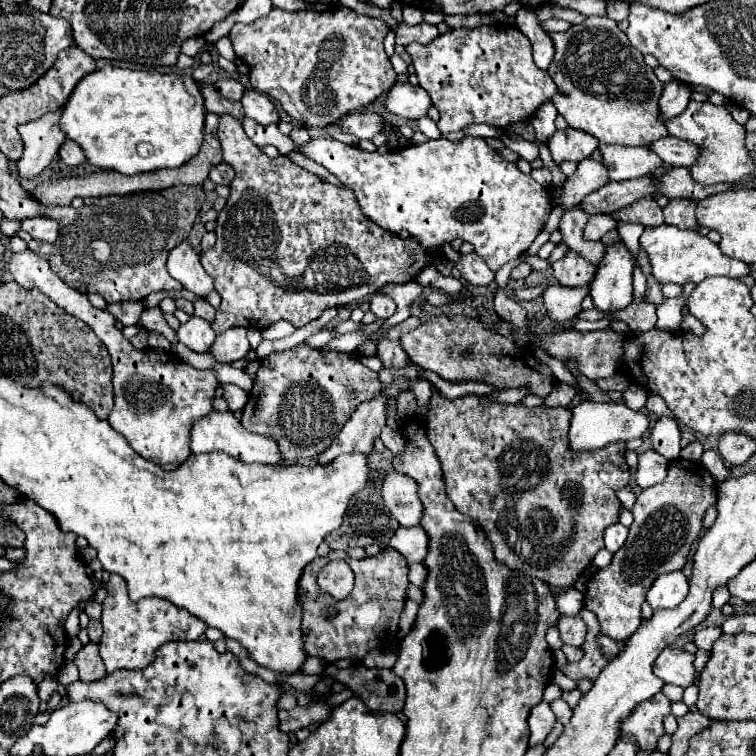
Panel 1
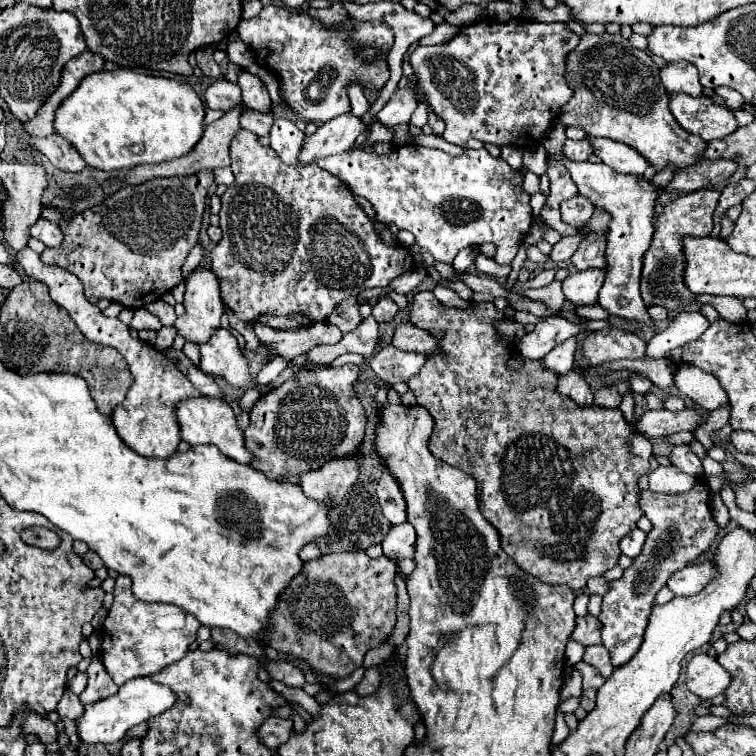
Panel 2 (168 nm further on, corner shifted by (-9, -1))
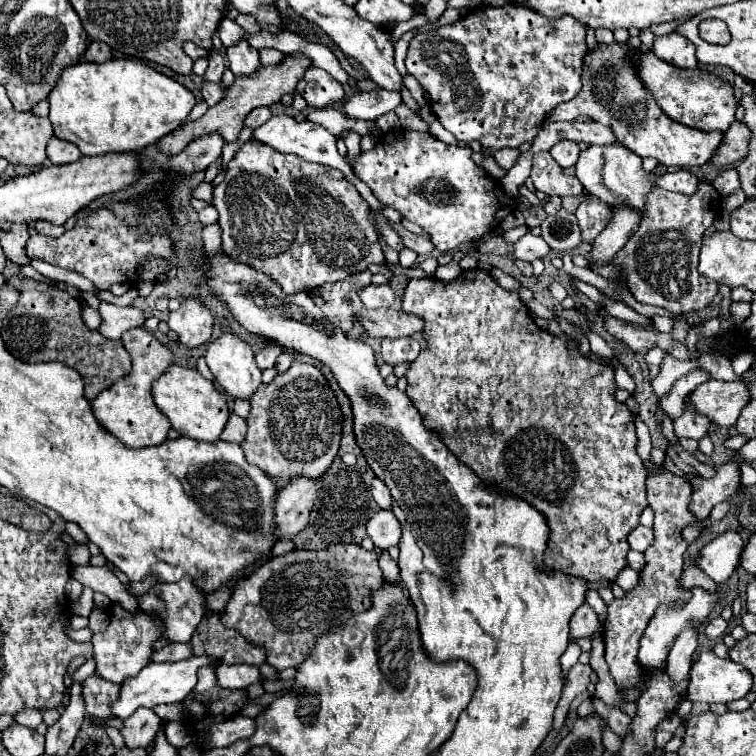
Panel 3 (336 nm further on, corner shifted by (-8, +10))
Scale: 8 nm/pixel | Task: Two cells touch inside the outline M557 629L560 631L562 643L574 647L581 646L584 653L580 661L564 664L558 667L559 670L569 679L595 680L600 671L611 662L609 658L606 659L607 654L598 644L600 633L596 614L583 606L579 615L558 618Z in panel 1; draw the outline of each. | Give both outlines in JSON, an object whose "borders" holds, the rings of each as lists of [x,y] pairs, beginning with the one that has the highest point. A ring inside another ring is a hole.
{"borders":[[[[585,606],[582,607],[579,614],[587,628],[585,641],[581,646],[584,657],[576,663],[570,662],[558,668],[569,679],[581,680],[582,678],[588,678],[589,680],[595,680],[600,671],[602,671],[611,660],[609,660],[609,658],[606,659],[607,654],[602,651],[600,644],[598,644],[598,636],[600,636],[600,633],[596,614]]],[[[579,615],[561,616],[558,618],[557,629],[560,631],[562,643],[574,647],[580,647],[585,641],[587,632],[584,620]]]]}

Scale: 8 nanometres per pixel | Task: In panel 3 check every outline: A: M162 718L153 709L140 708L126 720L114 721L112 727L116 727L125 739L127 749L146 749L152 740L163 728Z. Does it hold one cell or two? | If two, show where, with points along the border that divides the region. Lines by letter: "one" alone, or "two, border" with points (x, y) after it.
A: one

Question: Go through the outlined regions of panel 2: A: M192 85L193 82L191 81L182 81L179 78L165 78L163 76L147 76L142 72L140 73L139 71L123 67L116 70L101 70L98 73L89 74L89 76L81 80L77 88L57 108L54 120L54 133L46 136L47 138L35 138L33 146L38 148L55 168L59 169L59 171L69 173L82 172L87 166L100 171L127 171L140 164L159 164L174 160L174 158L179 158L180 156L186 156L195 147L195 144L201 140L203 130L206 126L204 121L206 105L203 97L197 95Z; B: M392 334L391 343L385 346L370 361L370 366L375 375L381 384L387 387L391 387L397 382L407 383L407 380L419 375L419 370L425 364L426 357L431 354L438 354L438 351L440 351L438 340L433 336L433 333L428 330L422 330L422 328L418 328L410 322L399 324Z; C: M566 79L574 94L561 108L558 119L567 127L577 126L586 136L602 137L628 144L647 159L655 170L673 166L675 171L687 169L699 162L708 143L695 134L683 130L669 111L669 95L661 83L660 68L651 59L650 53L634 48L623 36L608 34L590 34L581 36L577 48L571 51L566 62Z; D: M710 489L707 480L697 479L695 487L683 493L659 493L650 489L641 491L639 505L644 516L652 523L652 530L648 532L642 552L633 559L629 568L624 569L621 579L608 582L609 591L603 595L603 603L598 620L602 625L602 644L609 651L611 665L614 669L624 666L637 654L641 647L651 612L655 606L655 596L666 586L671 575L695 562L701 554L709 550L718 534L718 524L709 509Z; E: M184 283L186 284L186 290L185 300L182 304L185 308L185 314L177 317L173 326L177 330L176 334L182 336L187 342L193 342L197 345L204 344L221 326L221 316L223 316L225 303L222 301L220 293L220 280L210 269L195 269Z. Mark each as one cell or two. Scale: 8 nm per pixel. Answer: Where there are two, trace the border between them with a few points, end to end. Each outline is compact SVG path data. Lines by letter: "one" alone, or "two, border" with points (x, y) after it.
A: two, border (54, 133), (60, 135), (87, 165)
B: two, border (390, 344), (406, 351), (421, 353), (425, 357)
C: one
D: one
E: one

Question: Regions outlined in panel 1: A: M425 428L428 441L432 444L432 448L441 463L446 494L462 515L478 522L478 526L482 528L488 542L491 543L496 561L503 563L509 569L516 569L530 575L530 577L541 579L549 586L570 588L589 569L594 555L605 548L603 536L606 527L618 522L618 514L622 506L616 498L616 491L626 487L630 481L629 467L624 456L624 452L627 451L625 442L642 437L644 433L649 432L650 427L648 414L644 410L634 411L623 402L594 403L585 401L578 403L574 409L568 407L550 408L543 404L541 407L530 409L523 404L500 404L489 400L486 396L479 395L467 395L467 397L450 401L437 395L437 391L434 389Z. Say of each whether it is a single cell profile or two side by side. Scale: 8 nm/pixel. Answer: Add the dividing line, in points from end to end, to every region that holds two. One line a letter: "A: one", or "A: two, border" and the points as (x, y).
A: two, border (571, 409), (567, 428), (571, 450), (579, 452), (597, 449), (610, 442), (624, 442)

